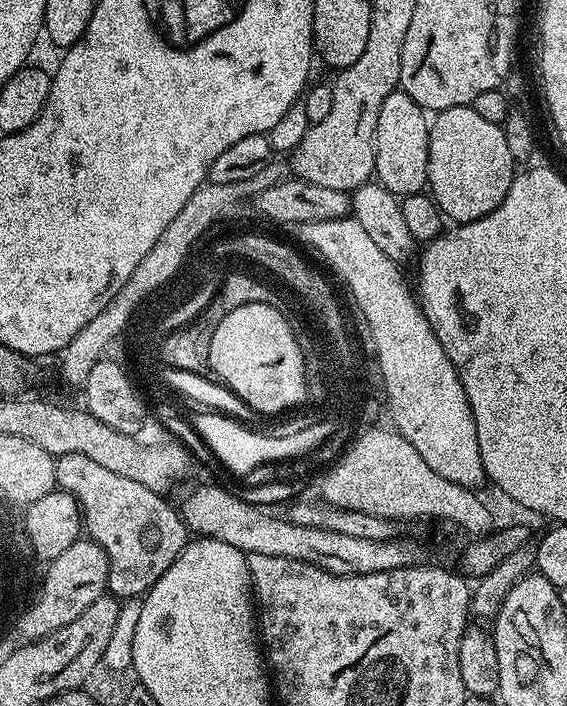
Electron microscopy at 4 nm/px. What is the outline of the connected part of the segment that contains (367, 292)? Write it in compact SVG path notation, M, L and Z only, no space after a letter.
M351 215L314 221L313 224L303 225L302 232L305 242L313 244L320 251L321 258L337 272L332 271L360 307L369 324L381 378L384 380L386 404L392 407L392 420L396 423L393 425L404 435L406 442L410 442L414 450L426 458L426 466L430 466L430 470L438 470L442 478L450 478L450 482L463 488L479 489L479 484L485 483L486 477L482 454L478 450L478 430L474 426L474 414L470 410L466 390L458 378L456 366L450 362L446 350L442 350L442 342L438 342L426 314L420 309L420 301L414 295L409 281L407 284L400 274L401 265L382 254L382 249Z

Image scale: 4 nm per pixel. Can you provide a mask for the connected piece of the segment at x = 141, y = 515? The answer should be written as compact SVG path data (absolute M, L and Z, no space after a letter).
M62 454L55 457L56 462L56 488L61 492L68 492L76 500L76 506L80 510L80 519L82 521L83 531L87 538L93 540L105 551L108 559L108 585L107 591L115 596L117 600L123 602L133 598L140 598L147 593L149 588L154 586L154 582L158 578L162 578L162 574L166 574L166 570L170 570L170 566L180 557L180 552L190 543L190 533L188 527L184 525L184 519L180 516L179 511L175 507L172 508L167 504L165 497L161 493L154 490L146 490L146 486L142 486L142 482L134 482L134 478L122 478L122 474L114 474L110 470L106 470L106 466L102 466L98 462L93 462L91 458L86 458L86 454Z

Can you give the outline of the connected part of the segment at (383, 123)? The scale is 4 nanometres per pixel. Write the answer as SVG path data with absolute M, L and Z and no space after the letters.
M403 90L391 92L378 110L375 179L398 198L424 192L428 183L429 117Z

